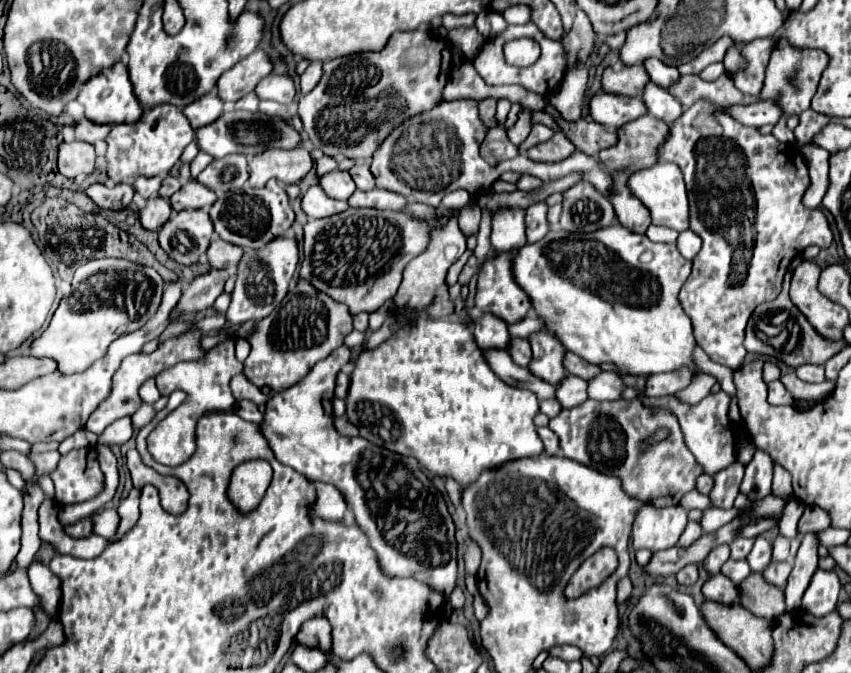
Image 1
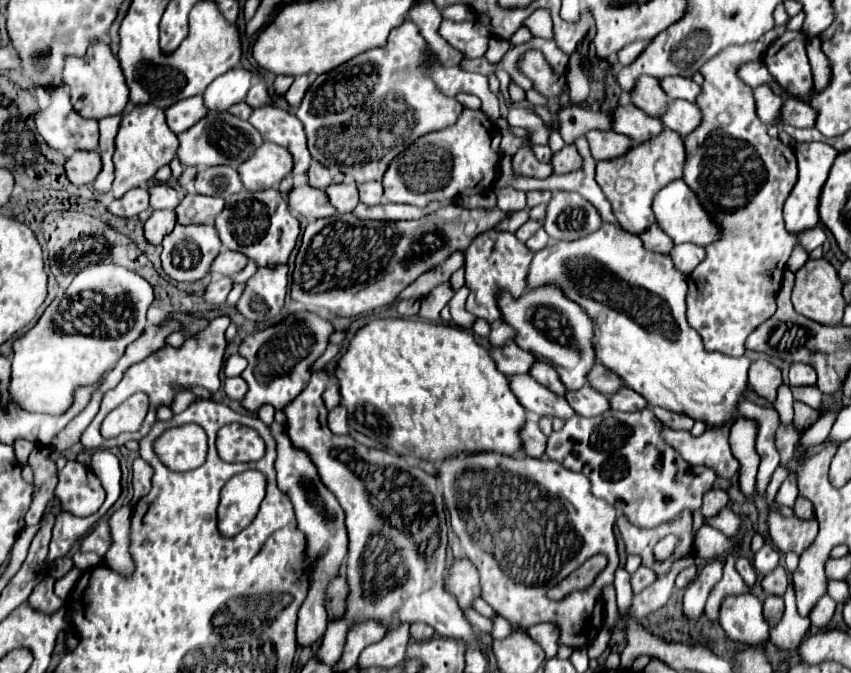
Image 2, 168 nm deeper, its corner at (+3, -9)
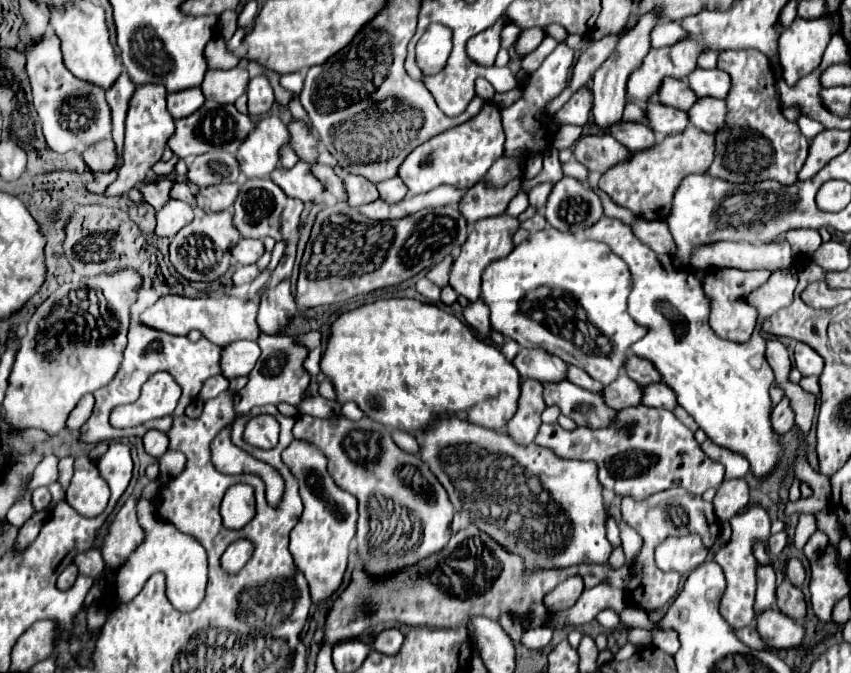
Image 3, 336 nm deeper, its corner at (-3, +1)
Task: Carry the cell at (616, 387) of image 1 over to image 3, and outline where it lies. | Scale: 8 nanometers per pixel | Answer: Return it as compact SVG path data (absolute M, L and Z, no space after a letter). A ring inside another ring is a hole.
M652 383L652 385L644 387L642 403L648 407L660 407L660 409L668 409L668 411L674 411L674 407L678 405L676 393L666 383Z

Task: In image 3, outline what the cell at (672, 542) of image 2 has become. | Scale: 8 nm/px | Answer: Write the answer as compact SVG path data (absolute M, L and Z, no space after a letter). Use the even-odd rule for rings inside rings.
M698 535L670 537L656 549L656 565L662 571L690 573L708 557L708 547Z

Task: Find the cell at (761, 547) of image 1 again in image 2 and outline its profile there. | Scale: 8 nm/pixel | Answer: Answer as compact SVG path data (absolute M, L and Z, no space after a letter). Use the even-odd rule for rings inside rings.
M764 545L756 555L754 555L754 569L760 575L770 573L778 565L778 551L772 545Z

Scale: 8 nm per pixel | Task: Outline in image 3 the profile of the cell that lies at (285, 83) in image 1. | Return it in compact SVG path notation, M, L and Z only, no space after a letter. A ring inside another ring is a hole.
M256 75L248 83L248 113L250 115L264 115L270 111L274 103L274 91L266 75Z

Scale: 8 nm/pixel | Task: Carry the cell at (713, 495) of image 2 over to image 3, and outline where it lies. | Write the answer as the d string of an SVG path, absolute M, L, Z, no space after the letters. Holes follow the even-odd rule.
M730 479L718 487L714 497L714 511L720 521L730 521L736 513L742 513L750 501L750 487L746 479Z

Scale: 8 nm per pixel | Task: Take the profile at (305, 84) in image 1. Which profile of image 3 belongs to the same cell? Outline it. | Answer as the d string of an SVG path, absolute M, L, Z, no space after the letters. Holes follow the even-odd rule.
M290 73L290 75L282 75L282 77L280 77L280 85L282 85L284 89L296 93L296 95L300 93L302 83L304 83L304 79L302 79L300 73Z

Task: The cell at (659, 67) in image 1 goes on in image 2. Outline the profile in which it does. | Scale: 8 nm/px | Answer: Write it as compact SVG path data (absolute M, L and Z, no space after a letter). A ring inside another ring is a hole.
M666 77L666 79L658 79L660 87L666 89L666 95L670 99L686 99L686 101L694 101L696 95L700 93L700 87L686 77Z

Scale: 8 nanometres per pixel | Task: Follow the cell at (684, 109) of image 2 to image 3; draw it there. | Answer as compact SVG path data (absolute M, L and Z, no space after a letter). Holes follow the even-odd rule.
M702 97L698 103L688 111L690 123L702 129L704 133L716 133L716 129L724 129L726 117L726 101Z

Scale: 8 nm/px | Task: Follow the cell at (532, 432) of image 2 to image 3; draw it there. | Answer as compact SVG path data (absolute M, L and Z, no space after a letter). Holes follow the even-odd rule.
M526 379L522 381L522 395L518 399L518 411L508 421L506 433L520 445L528 445L534 441L538 427L540 427L540 415L546 409L546 403L542 399L542 383Z

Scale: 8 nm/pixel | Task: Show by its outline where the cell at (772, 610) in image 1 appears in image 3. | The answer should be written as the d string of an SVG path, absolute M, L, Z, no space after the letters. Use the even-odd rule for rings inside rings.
M784 579L780 585L778 585L778 591L776 591L776 605L782 613L786 613L788 617L792 617L794 621L804 621L806 617L806 601L804 601L804 595L802 591L792 585L788 579Z

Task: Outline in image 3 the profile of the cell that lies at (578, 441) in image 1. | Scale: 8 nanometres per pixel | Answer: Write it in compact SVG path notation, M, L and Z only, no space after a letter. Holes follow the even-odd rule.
M646 405L618 411L616 423L604 429L576 427L574 431L566 431L558 423L542 423L534 443L552 449L564 459L594 461L604 489L618 495L630 495L638 501L670 487L682 487L692 495L702 495L710 487L718 487L724 479L724 465L712 461L700 449L694 433L682 425L672 411Z

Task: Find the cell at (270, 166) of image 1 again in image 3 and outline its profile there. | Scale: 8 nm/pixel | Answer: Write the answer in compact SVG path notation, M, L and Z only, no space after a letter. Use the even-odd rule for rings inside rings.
M268 115L256 123L256 129L240 145L236 159L246 179L270 177L280 161L280 147L290 139L286 125L276 117Z

